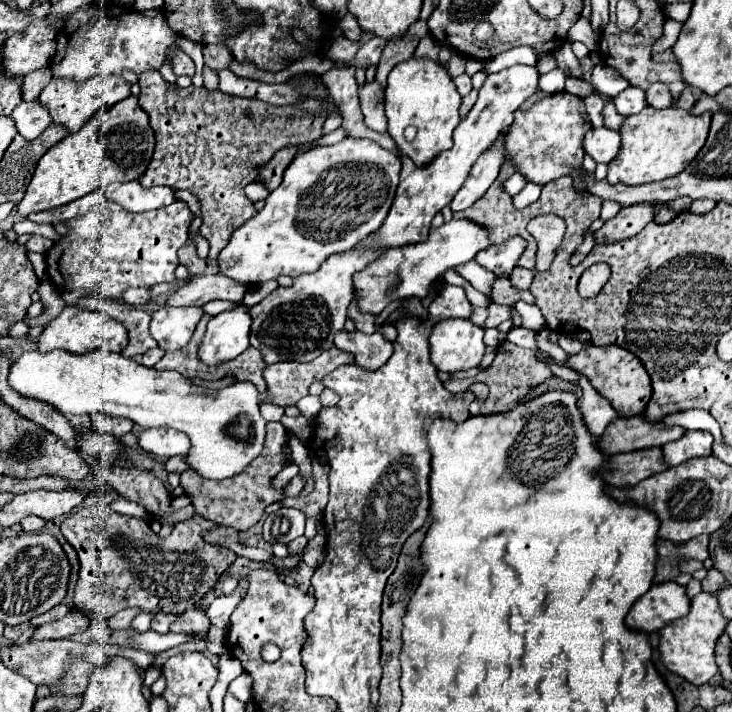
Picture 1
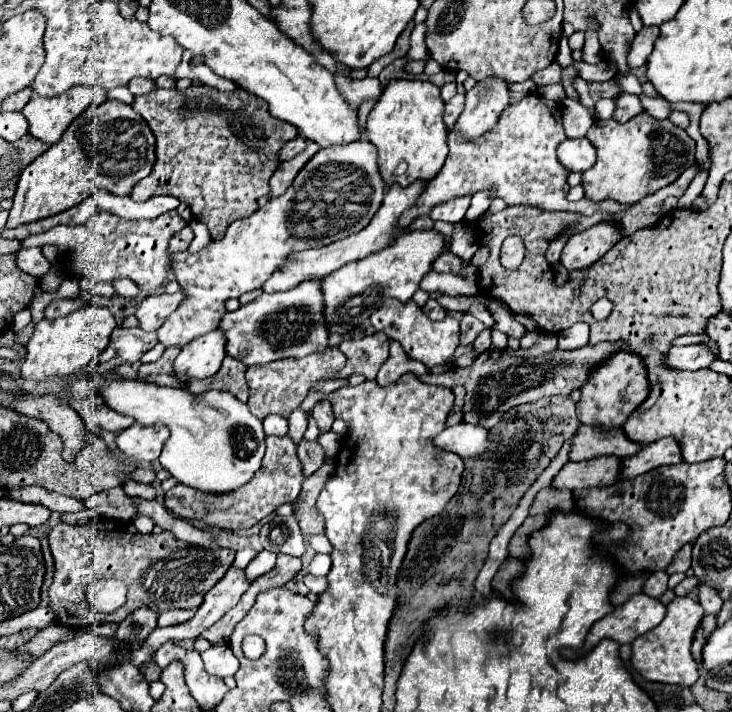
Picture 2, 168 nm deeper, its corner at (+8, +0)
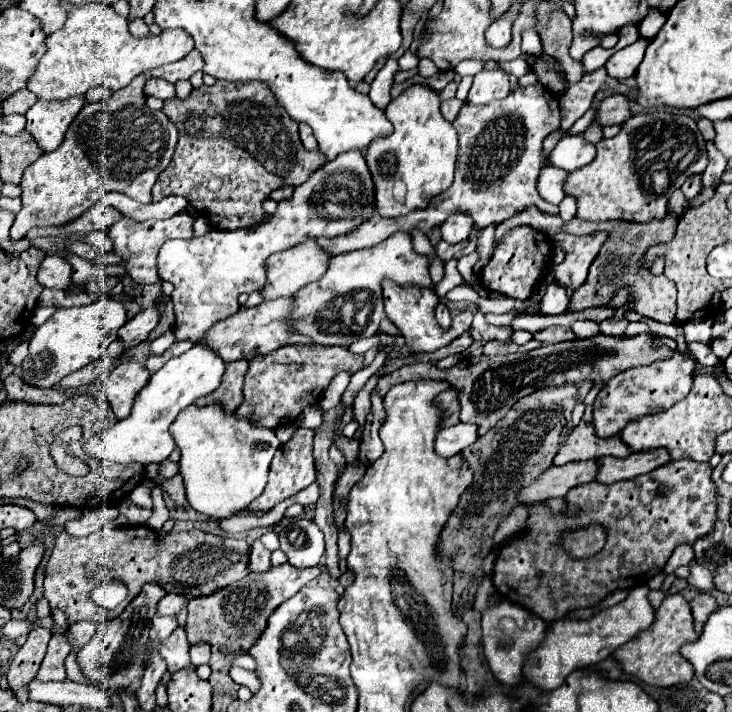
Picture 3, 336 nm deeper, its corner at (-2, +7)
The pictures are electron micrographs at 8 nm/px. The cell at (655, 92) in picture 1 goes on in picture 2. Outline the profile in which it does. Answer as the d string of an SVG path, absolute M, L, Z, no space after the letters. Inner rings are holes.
M624 93L624 95L618 95L616 97L616 113L614 113L614 119L616 121L624 123L624 121L632 119L638 113L642 113L642 103L640 103L640 97L638 95Z

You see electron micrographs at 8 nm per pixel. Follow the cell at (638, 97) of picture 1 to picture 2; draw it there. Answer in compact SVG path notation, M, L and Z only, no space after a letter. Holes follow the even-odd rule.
M600 99L596 103L596 119L610 119L616 111L616 101L614 99Z

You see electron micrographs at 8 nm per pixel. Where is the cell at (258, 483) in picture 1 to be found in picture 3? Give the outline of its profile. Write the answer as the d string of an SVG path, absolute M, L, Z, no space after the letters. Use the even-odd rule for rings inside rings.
M298 428L296 434L292 436L292 440L278 448L278 452L274 454L272 464L270 464L270 474L268 474L266 490L262 492L260 498L256 498L250 504L250 512L254 512L254 514L268 512L278 502L298 494L300 490L304 490L306 486L310 486L316 480L316 468L314 468L314 458L312 458L312 438L314 438L314 430L312 428Z

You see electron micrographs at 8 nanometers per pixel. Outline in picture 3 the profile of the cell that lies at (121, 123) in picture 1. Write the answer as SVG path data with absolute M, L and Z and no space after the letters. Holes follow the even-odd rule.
M192 50L174 64L142 72L142 76L136 76L128 88L110 94L106 100L86 104L70 124L64 142L26 168L20 182L22 210L10 228L10 238L22 240L26 232L36 226L68 224L100 202L106 192L122 192L142 204L152 202L150 190L158 174L166 170L172 160L178 130L166 114L146 106L144 84L150 78L164 78L176 84L178 80L188 80L194 72L202 70L202 66L204 62L200 54Z

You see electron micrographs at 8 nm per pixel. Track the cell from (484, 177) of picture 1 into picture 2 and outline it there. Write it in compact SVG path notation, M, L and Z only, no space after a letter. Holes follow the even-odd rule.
M460 195L460 199L450 199L450 203L440 203L436 207L432 207L430 217L442 219L442 221L450 221L450 223L458 223L464 219L466 209L470 207L470 199L472 195Z

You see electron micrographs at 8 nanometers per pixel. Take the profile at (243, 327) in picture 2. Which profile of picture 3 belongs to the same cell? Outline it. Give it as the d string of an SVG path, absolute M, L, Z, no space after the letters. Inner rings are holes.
M278 298L278 300L262 302L254 308L242 308L234 316L228 316L226 320L220 320L218 324L214 324L214 328L206 332L200 344L206 344L210 350L218 352L218 356L222 356L226 364L242 358L252 360L258 354L274 352L292 336L290 326L286 326L286 318L292 310L292 304L294 304L294 298Z

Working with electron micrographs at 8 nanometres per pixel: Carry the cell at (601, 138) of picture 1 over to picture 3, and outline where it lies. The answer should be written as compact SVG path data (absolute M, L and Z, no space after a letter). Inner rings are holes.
M578 134L578 136L564 136L550 152L548 160L556 168L572 172L590 164L594 160L594 154L596 154L594 144L586 142L584 136Z

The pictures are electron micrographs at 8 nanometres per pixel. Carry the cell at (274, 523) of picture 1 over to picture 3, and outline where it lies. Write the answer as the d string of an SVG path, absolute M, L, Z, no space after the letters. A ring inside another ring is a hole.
M290 520L280 530L280 550L296 568L318 566L324 554L324 534L312 520Z

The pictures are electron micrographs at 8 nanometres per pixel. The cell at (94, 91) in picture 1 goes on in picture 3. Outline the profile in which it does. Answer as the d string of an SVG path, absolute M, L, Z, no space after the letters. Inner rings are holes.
M74 96L62 102L40 100L26 112L26 132L44 152L56 150L82 106L84 96Z

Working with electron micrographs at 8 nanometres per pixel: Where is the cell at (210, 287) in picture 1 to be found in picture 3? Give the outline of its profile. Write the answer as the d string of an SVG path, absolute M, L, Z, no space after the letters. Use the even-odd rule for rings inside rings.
M156 302L152 308L136 314L132 320L128 320L118 332L118 338L124 344L124 350L144 342L148 338L148 334L154 330L154 326L158 324L158 316L160 314L158 314L158 302Z

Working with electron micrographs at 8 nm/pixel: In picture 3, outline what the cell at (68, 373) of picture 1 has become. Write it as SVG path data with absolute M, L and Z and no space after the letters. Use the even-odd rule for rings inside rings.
M210 404L204 408L188 406L186 410L180 412L180 416L177 416L169 430L177 447L180 448L180 462L178 462L180 474L184 478L188 502L196 512L216 520L224 520L246 510L250 502L262 494L266 486L270 460L278 450L278 438L272 430L256 428L246 418L236 418L236 414L226 414L218 404Z

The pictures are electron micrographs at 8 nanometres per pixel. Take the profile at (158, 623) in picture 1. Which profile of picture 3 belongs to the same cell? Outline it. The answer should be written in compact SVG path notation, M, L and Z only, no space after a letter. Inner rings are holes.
M144 584L142 592L124 608L114 620L106 620L98 626L92 640L78 652L78 666L92 682L110 682L110 690L118 686L138 690L144 670L144 654L148 646L150 620L156 614L156 604L166 592L160 584Z

